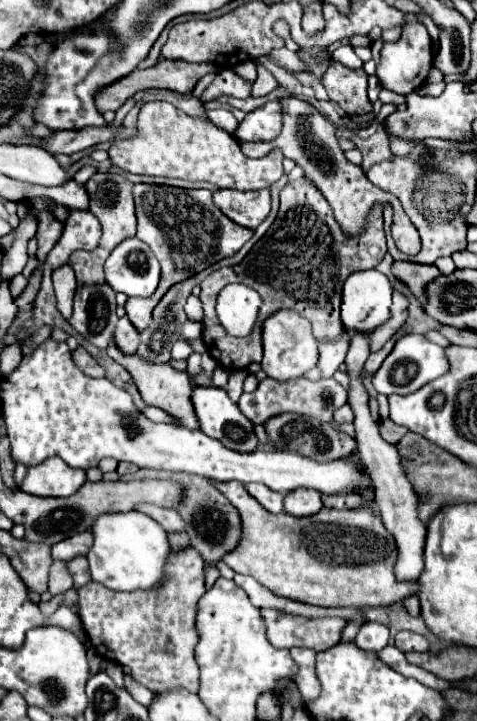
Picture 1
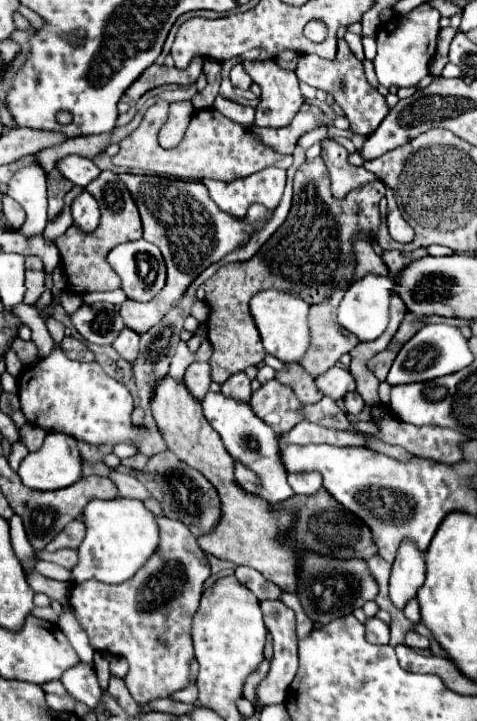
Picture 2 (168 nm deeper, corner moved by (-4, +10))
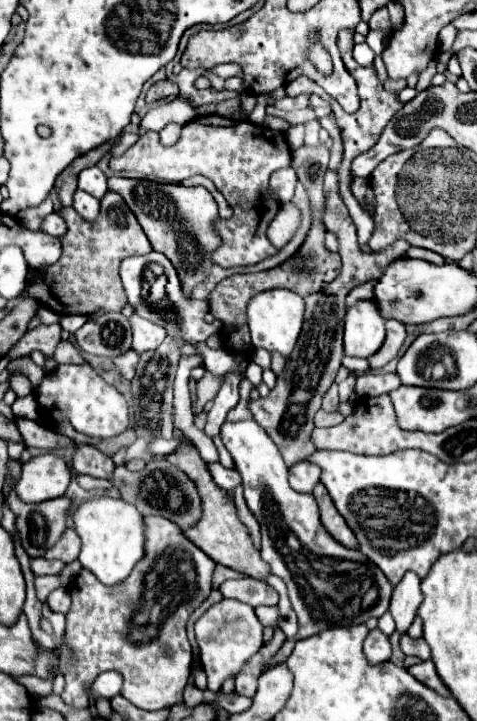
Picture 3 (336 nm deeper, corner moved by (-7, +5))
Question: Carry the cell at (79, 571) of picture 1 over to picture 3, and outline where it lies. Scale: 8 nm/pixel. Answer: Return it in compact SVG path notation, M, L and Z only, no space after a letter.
M33 558L31 560L31 570L35 572L35 576L41 574L59 574L67 564L63 564L61 560L47 560L47 558Z

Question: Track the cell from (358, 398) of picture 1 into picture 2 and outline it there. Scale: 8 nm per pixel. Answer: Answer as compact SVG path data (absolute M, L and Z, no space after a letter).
M404 541L400 545L390 575L390 599L396 605L396 609L404 609L406 603L416 597L418 589L424 583L424 575L424 553L420 553L416 545L412 545L410 541Z

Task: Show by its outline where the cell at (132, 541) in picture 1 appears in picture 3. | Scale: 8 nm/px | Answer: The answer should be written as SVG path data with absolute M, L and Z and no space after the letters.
M101 496L87 500L75 510L73 522L79 538L83 540L79 562L83 568L91 570L105 586L123 582L135 564L145 556L145 518L133 504L121 498Z

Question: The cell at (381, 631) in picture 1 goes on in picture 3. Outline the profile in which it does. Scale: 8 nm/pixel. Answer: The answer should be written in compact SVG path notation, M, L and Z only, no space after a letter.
M375 628L365 638L363 652L369 662L387 662L391 658L391 642L379 628Z

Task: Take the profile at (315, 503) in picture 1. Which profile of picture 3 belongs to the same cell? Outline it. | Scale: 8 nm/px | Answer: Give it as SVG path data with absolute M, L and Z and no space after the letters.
M299 462L289 468L289 484L297 492L311 494L313 488L321 482L319 476L321 476L319 466L311 466L309 462Z

